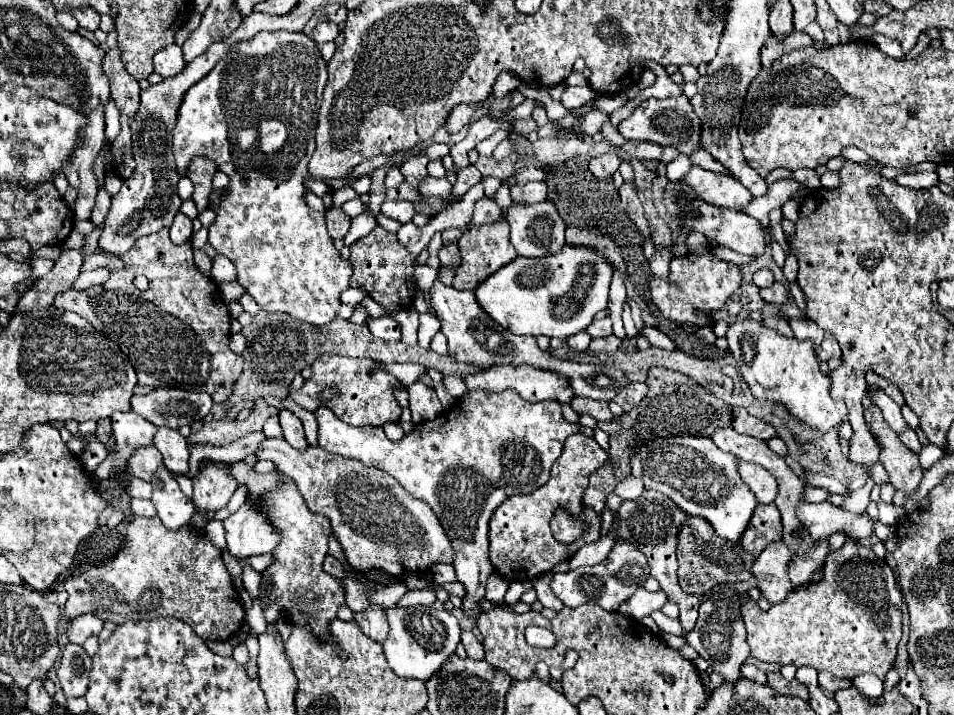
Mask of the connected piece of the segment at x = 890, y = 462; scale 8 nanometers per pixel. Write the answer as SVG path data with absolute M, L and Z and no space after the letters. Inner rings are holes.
M871 405L869 409L865 409L863 415L865 415L865 423L869 425L869 429L881 449L879 461L891 477L891 485L895 489L905 491L907 495L913 493L923 479L923 469L919 467L917 453L909 451L901 443L899 435L885 423L883 413L877 405Z

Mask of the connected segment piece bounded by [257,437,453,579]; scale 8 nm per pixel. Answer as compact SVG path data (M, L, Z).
M267 437L257 451L259 459L275 461L277 469L295 479L311 513L325 515L341 543L349 565L361 573L381 569L395 577L423 575L435 563L453 563L453 547L435 511L407 493L391 475L363 467L363 463L331 455L321 447L299 451L285 439Z

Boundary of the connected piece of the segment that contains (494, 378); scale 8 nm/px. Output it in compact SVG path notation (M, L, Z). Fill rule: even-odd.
M495 365L495 367L489 367L487 371L483 373L477 373L477 375L469 375L469 377L463 377L463 381L467 383L469 389L479 389L479 387L485 387L489 391L503 391L507 387L515 389L523 399L527 401L547 401L547 399L555 399L559 403L569 403L571 397L573 397L573 391L569 387L569 377L561 375L561 373L555 373L555 371L549 371L549 369L539 369L539 367L531 367L531 365Z

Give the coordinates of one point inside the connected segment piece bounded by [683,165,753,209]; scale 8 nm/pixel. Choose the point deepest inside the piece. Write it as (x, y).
(723, 190)

